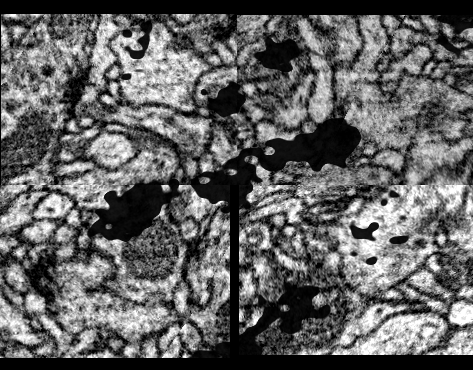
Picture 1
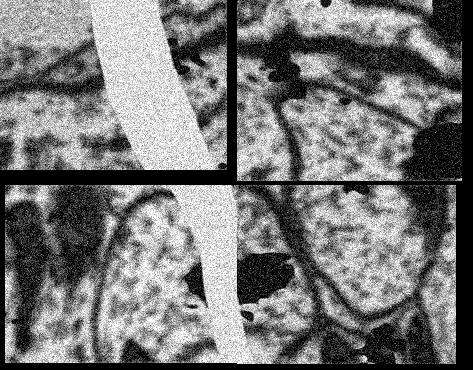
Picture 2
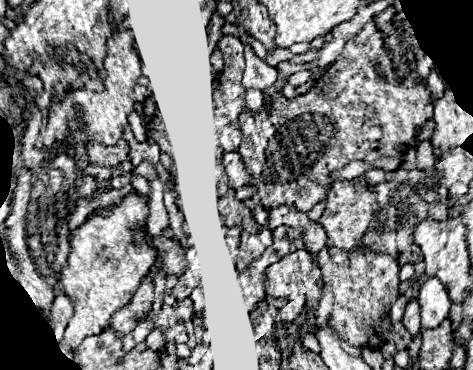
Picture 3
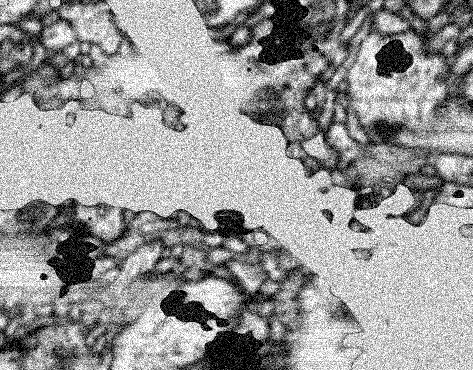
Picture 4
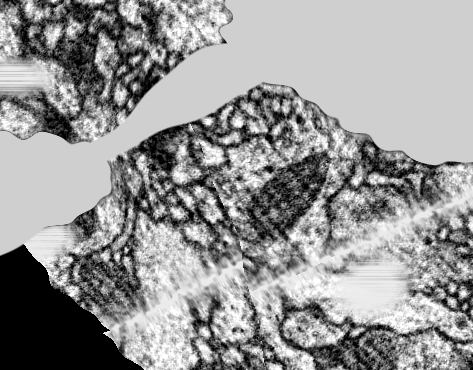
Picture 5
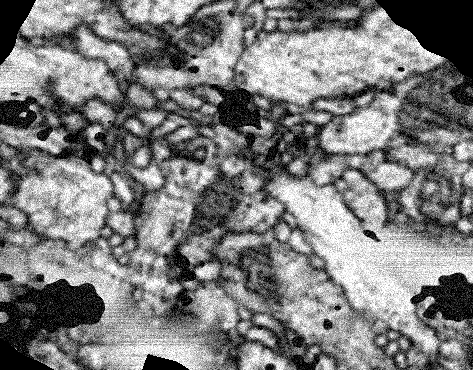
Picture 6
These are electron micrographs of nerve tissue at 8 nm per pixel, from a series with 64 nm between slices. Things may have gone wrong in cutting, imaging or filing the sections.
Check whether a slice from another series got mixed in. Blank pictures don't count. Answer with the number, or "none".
2

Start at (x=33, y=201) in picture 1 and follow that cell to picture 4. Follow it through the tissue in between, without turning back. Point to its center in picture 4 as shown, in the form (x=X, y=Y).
(x=11, y=56)

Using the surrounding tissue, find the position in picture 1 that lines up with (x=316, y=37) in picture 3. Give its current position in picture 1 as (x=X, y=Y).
(x=114, y=77)

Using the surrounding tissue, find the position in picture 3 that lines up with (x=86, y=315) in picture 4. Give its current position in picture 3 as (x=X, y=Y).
(x=167, y=335)

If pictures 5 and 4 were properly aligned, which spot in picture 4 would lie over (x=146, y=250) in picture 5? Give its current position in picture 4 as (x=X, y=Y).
(x=237, y=315)

